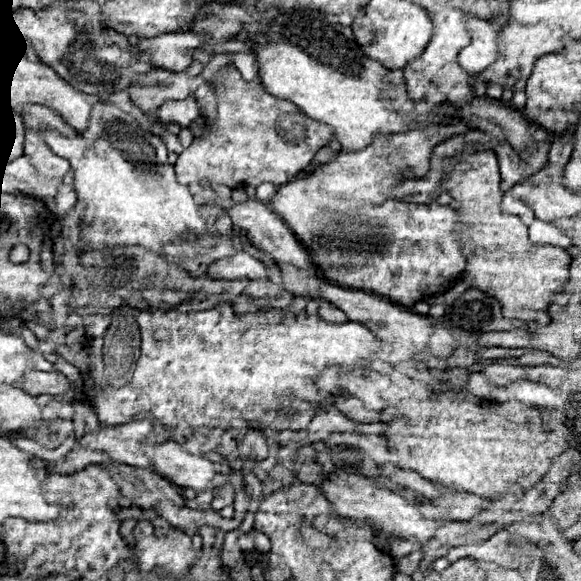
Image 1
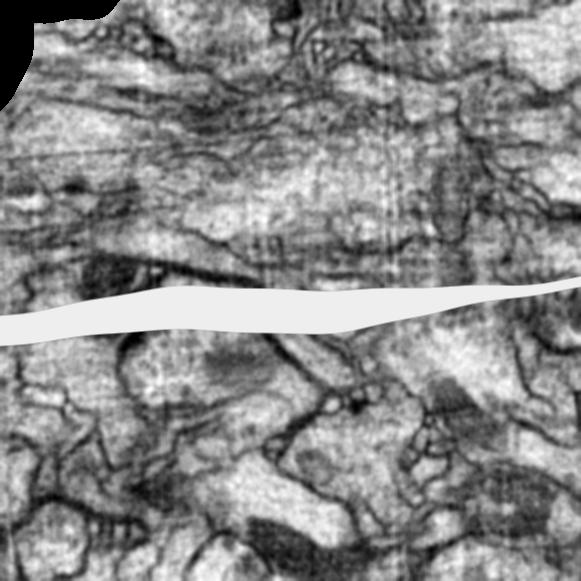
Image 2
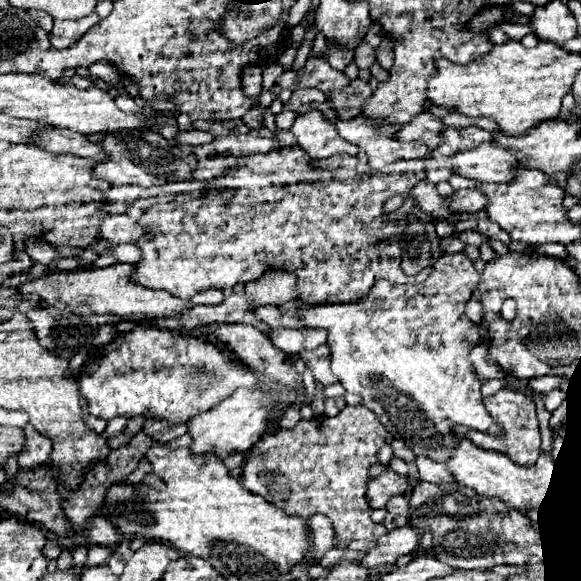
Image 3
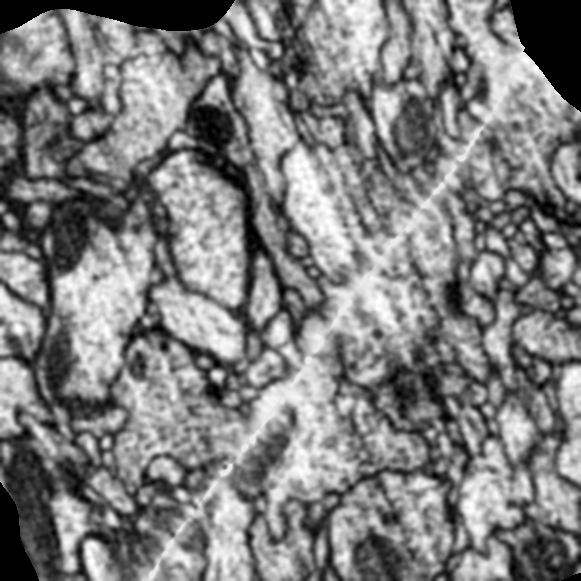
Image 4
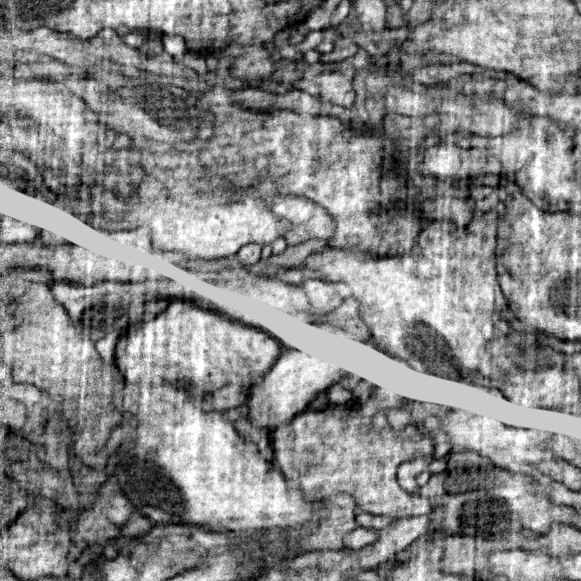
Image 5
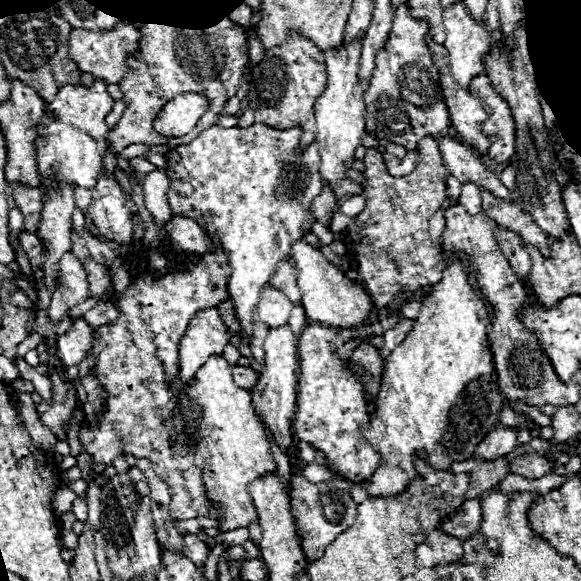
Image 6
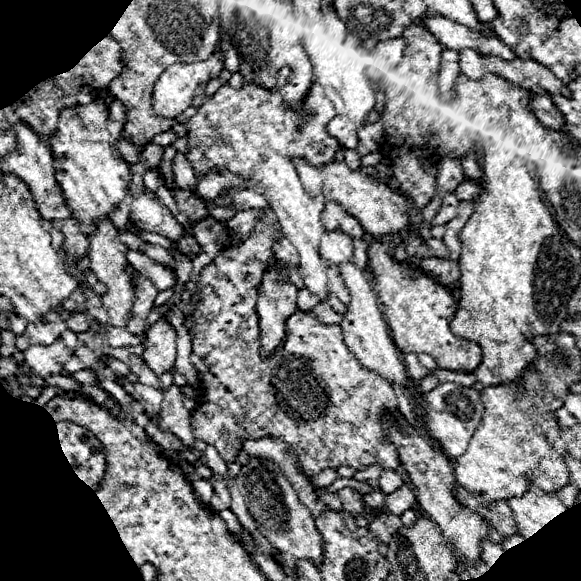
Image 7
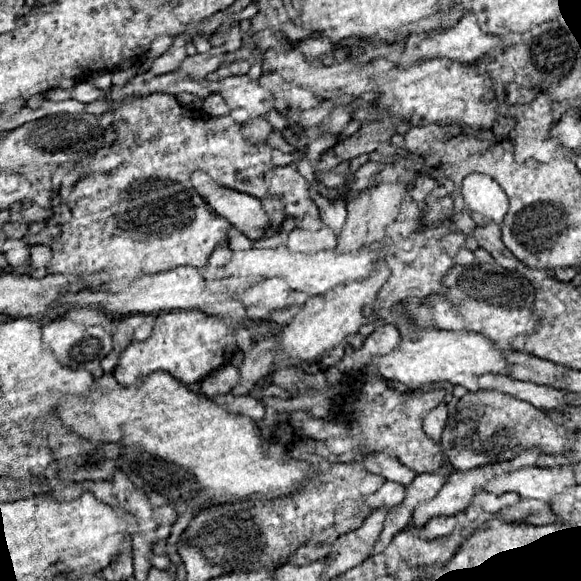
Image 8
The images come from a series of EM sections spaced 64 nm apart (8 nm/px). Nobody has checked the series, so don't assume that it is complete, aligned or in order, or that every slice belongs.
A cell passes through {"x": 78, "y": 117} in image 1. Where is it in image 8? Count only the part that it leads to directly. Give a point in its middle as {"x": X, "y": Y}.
{"x": 459, "y": 356}

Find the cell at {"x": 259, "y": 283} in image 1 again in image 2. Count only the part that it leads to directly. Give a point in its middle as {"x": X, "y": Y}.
{"x": 301, "y": 244}

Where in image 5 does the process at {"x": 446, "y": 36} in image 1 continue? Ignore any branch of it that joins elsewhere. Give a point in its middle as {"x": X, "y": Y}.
{"x": 178, "y": 550}

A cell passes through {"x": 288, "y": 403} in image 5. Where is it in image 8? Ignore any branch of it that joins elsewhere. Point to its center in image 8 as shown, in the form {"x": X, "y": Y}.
{"x": 326, "y": 321}

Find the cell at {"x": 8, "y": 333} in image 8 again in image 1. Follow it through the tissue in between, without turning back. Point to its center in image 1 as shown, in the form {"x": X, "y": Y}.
{"x": 501, "y": 261}

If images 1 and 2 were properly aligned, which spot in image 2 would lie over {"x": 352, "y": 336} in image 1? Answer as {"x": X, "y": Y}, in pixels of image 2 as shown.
{"x": 220, "y": 229}

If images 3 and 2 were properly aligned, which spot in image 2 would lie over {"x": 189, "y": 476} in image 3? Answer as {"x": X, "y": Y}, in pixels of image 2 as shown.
{"x": 227, "y": 456}

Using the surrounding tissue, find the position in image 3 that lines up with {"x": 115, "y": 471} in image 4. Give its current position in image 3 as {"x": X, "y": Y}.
{"x": 363, "y": 541}

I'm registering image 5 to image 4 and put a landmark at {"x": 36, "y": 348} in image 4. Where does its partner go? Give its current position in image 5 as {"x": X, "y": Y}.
{"x": 253, "y": 560}

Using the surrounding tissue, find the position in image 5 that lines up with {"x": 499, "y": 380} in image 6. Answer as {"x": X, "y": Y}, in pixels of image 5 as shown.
{"x": 173, "y": 523}

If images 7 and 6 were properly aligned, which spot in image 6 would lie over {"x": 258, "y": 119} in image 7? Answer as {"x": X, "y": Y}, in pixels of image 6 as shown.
{"x": 246, "y": 170}

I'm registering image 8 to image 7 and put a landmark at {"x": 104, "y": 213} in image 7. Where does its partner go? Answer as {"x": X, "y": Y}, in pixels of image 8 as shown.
{"x": 395, "y": 89}

